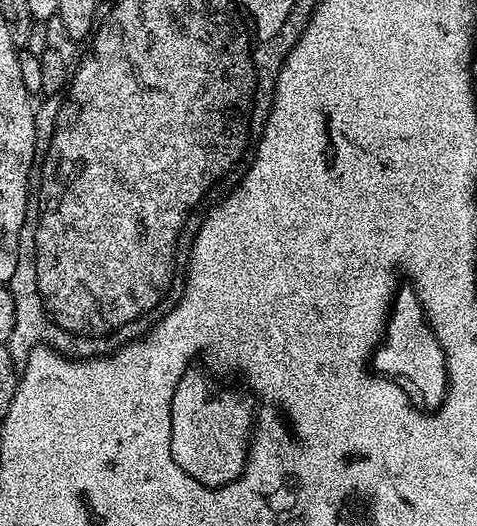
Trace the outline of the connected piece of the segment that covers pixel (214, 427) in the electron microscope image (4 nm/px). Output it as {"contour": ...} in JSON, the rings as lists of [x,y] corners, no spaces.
{"contour":[[[187,369],[174,389],[170,405],[170,451],[176,464],[180,464],[192,480],[211,488],[226,486],[236,481],[246,466],[246,455],[252,441],[252,402],[250,406],[249,400],[234,390],[214,390],[213,384],[194,369]]]}

